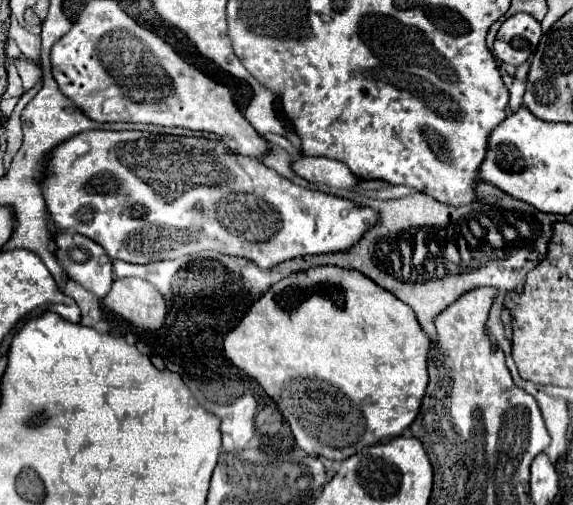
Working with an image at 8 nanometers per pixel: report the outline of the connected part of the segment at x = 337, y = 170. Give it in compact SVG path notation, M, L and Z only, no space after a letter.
M300 157L294 165L294 171L310 183L326 185L326 187L354 187L358 185L358 177L352 171L334 159L326 157Z

